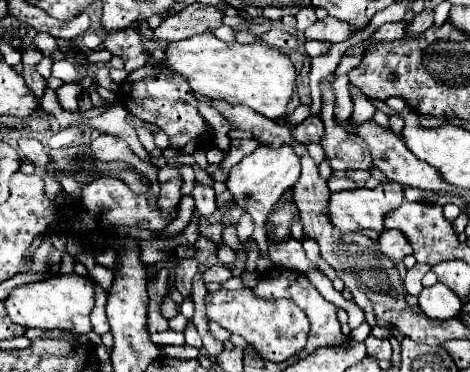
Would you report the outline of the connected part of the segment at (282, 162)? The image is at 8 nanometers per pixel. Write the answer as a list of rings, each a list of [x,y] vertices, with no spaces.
[[[258,146],[252,154],[248,154],[246,158],[242,158],[236,166],[232,166],[230,176],[228,176],[228,190],[232,192],[234,200],[246,210],[250,212],[250,216],[254,218],[254,240],[258,244],[260,256],[266,260],[268,258],[268,240],[264,234],[264,222],[268,220],[268,212],[274,208],[274,204],[280,200],[280,196],[292,188],[296,184],[296,180],[300,178],[300,156],[292,150],[292,146],[282,146],[278,150],[270,148],[270,146]]]

